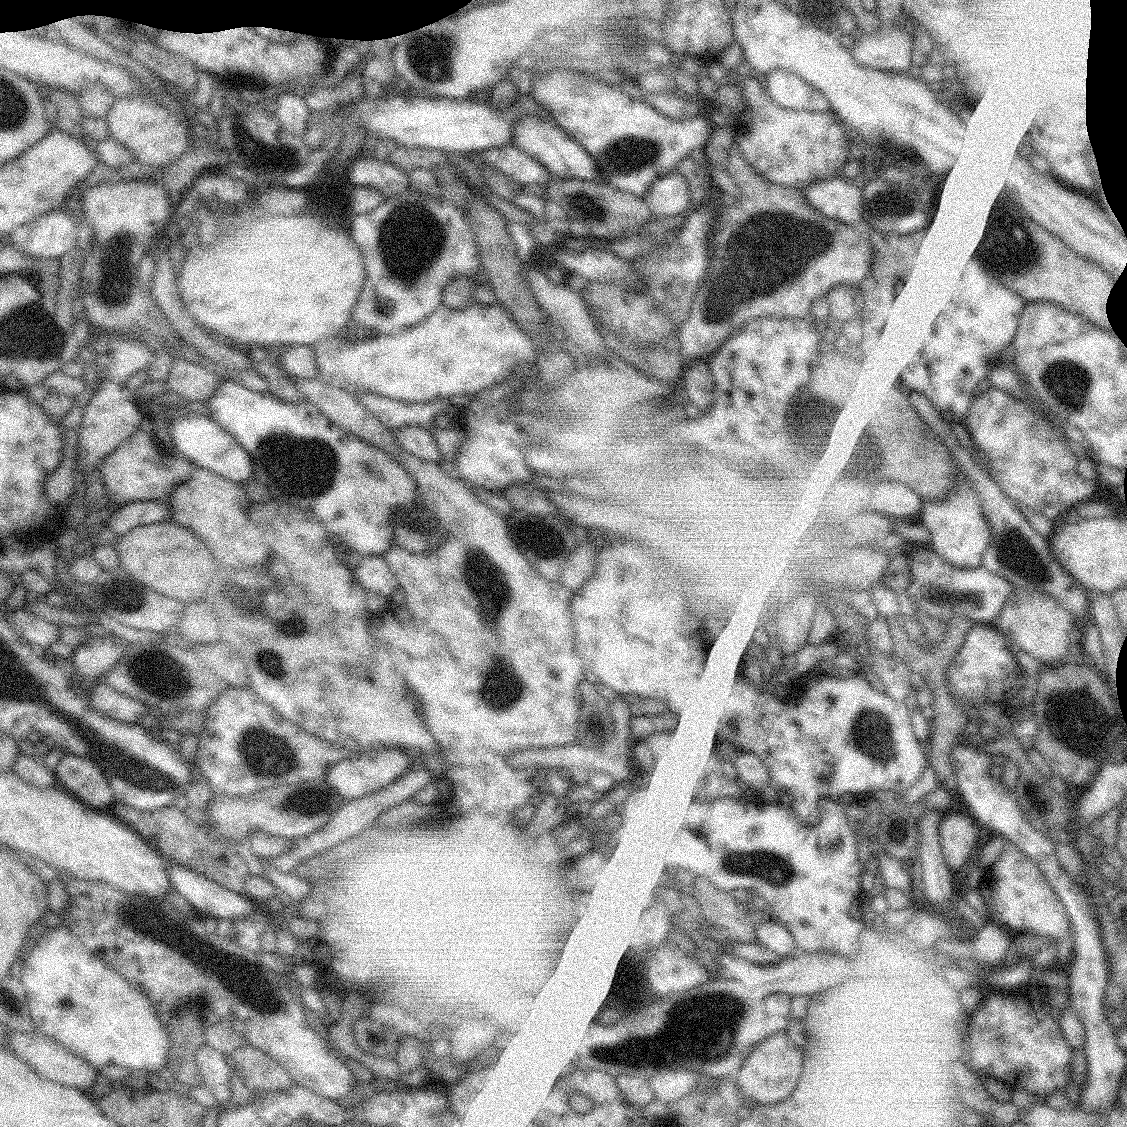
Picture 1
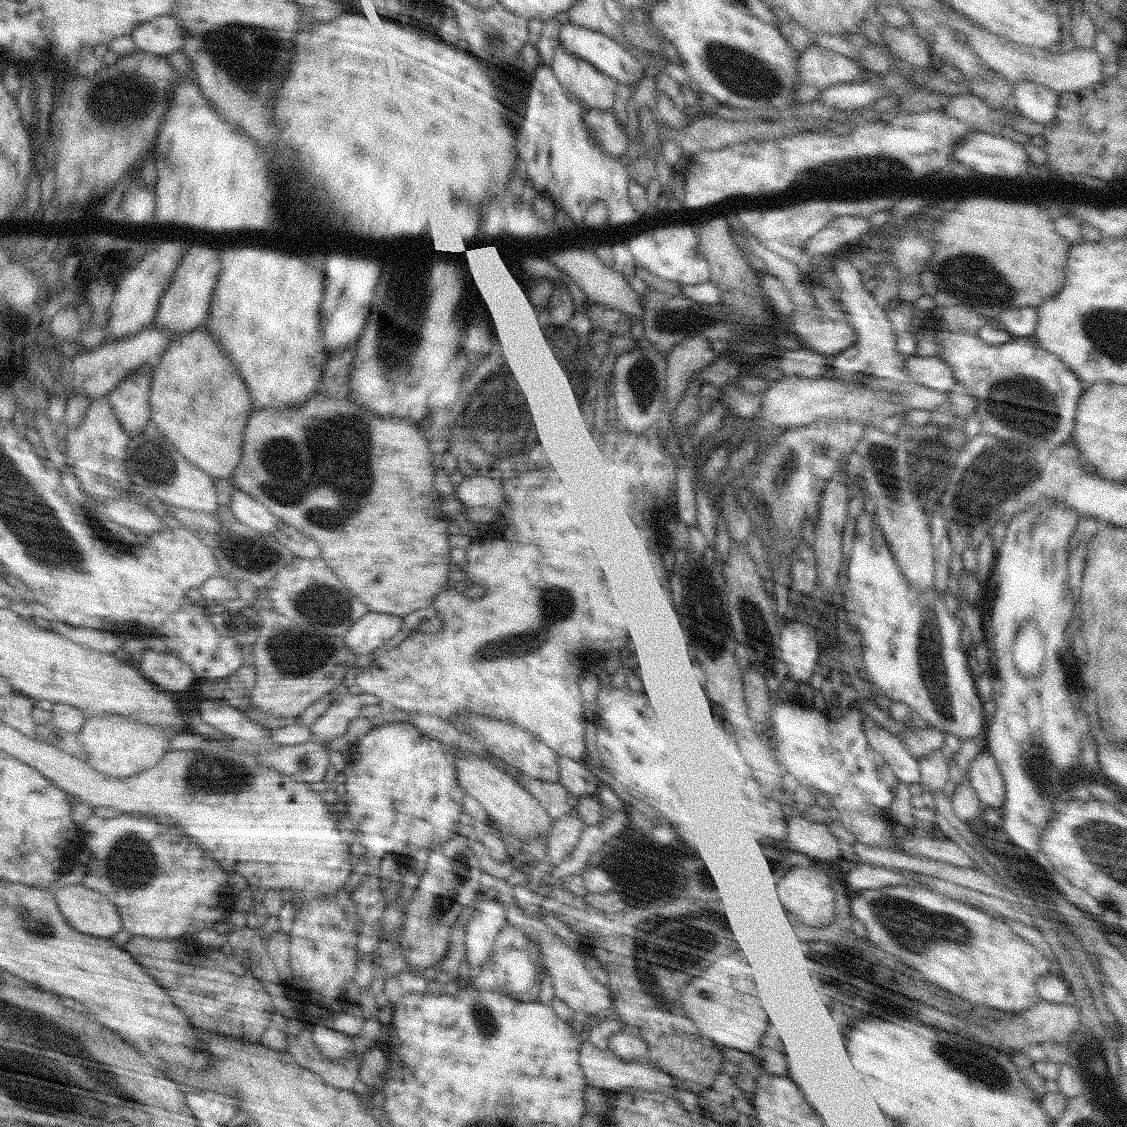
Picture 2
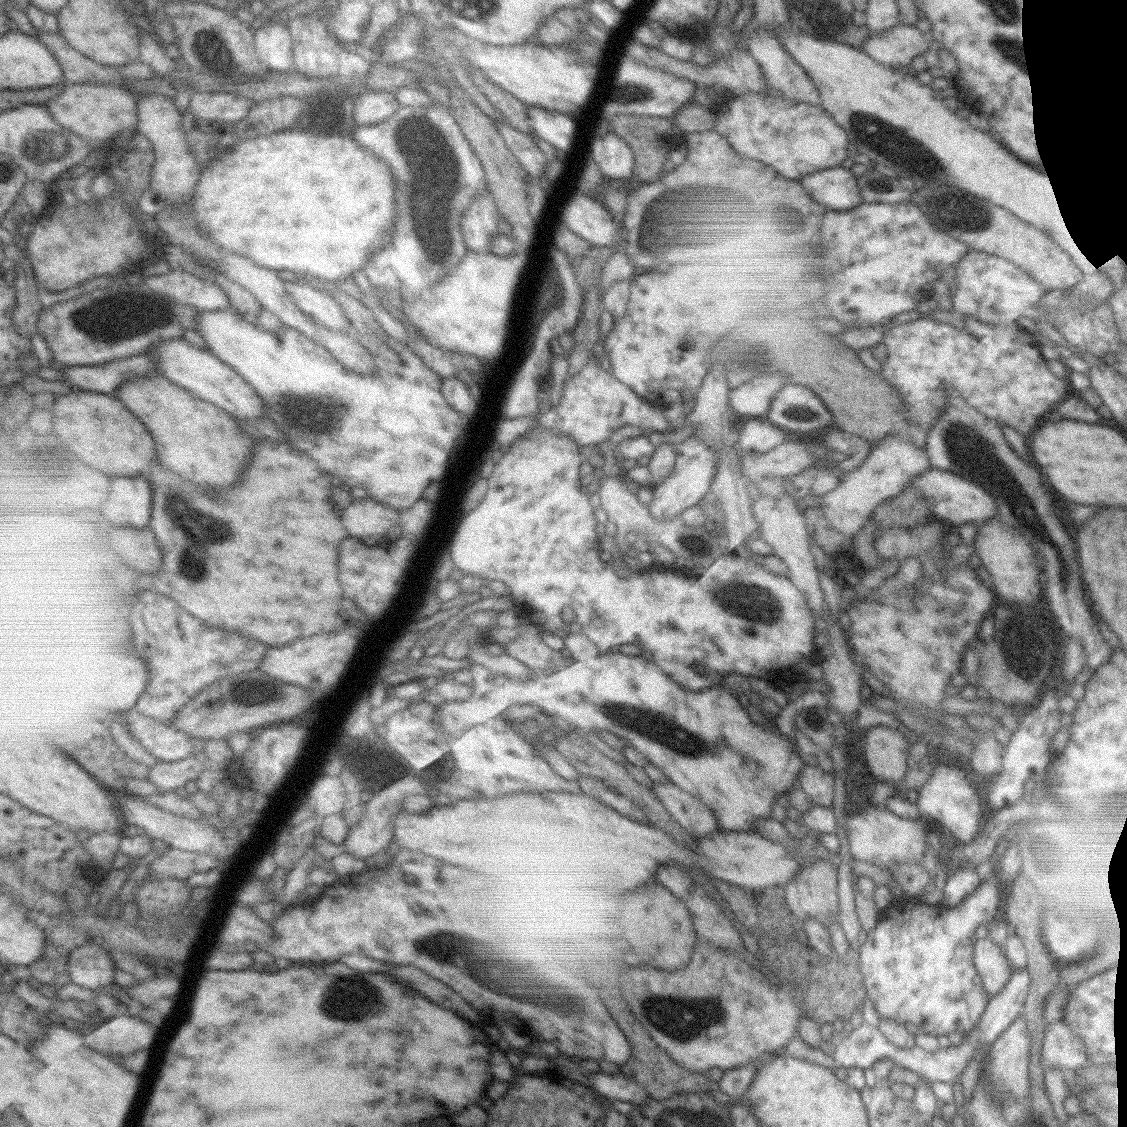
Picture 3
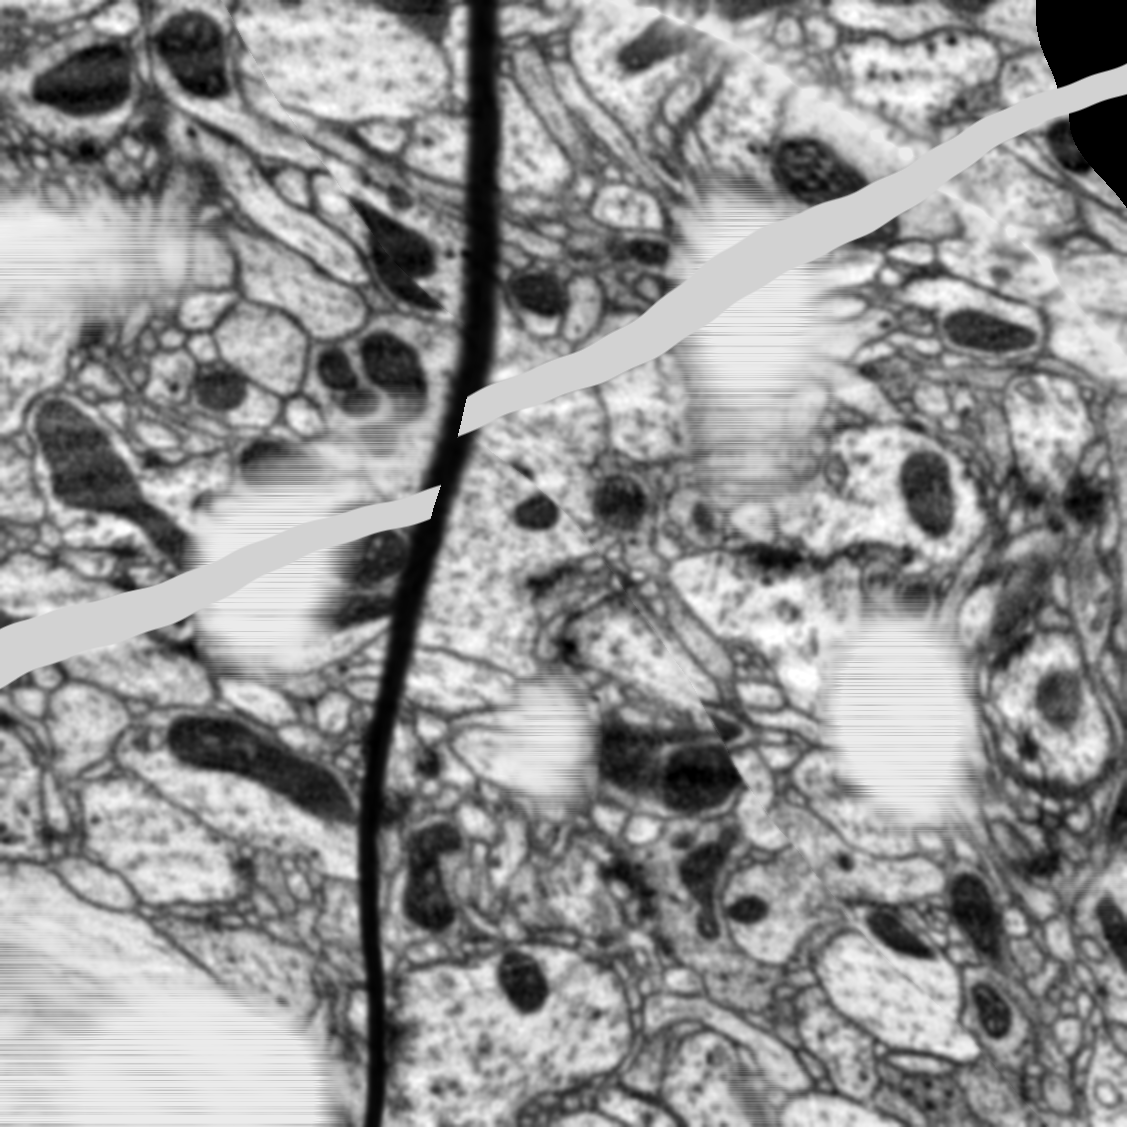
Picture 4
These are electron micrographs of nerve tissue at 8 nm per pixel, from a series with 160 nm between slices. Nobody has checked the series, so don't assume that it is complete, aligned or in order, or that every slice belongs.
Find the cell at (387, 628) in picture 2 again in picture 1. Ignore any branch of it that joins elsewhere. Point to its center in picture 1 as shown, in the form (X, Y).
(351, 778)

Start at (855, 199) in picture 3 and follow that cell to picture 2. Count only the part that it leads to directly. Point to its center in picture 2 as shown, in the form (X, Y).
(1000, 159)

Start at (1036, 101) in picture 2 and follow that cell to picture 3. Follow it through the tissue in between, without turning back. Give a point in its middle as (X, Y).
(785, 78)

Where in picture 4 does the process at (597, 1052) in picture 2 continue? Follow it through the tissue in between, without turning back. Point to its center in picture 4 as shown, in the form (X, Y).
(777, 1064)

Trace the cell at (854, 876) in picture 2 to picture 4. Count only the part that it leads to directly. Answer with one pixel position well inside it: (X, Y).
(778, 759)

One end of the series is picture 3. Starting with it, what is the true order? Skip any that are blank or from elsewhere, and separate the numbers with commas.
3, 1, 4, 2

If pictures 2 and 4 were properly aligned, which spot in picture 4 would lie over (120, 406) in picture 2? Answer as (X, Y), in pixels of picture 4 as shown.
(183, 350)

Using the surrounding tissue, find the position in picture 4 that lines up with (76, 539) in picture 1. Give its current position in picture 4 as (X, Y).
(180, 332)

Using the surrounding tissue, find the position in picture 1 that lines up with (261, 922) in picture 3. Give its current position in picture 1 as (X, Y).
(381, 1094)

